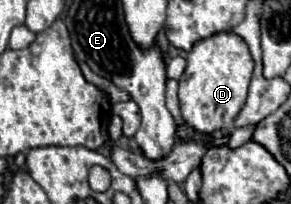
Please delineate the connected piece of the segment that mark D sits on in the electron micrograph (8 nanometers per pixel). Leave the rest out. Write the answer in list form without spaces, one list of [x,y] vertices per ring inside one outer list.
[[[217,32],[199,40],[193,52],[187,54],[187,68],[179,78],[179,104],[185,122],[201,134],[233,130],[233,120],[247,98],[251,74],[253,58],[249,46],[235,32]]]

